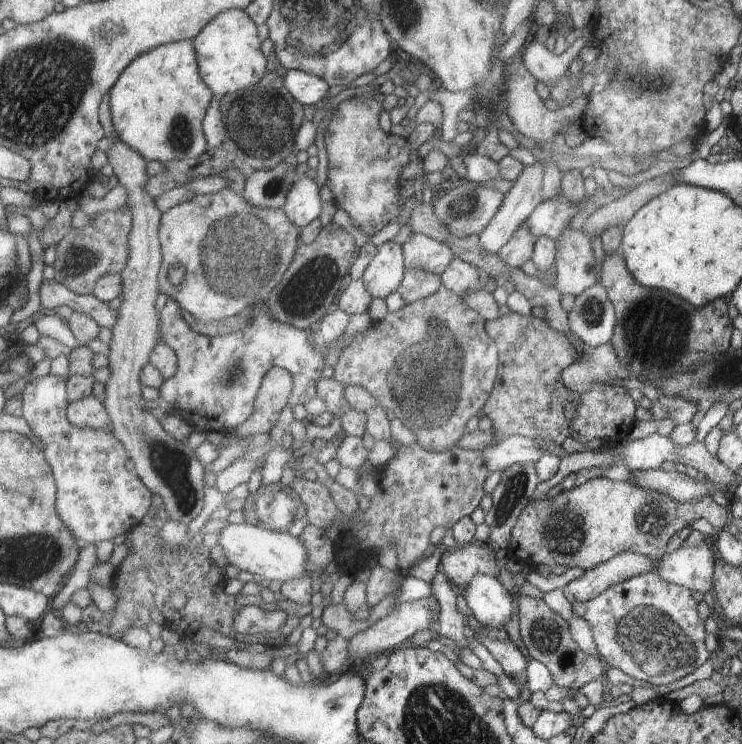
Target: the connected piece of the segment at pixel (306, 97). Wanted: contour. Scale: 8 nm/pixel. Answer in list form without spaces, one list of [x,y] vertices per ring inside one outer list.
[[[287,69],[284,77],[288,92],[300,104],[315,105],[328,94],[329,84],[314,74],[298,69]]]

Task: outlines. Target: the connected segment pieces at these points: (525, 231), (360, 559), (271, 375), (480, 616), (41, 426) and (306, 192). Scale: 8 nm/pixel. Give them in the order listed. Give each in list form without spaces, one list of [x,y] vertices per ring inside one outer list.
[[[522,224],[512,234],[512,238],[498,250],[497,255],[504,264],[508,264],[512,268],[521,268],[524,263],[531,260],[537,240],[538,236],[534,236],[530,232],[530,228],[526,224]]]
[[[416,443],[408,444],[408,446],[402,445],[393,458],[381,465],[378,476],[378,491],[372,498],[366,512],[357,510],[350,514],[342,513],[341,508],[338,508],[325,484],[320,483],[320,481],[311,482],[304,476],[294,478],[294,482],[288,488],[297,493],[306,504],[308,524],[314,524],[318,528],[325,529],[332,537],[335,537],[333,533],[335,532],[336,522],[338,524],[348,524],[350,520],[356,520],[356,518],[362,520],[360,528],[350,530],[350,532],[342,532],[340,543],[336,543],[339,548],[339,557],[335,561],[335,568],[357,572],[362,567],[367,566],[368,554],[378,552],[386,546],[391,546],[396,550],[398,569],[407,573],[408,569],[416,564],[416,560],[420,556],[424,556],[424,552],[430,548],[430,532],[434,528],[444,526],[446,529],[450,529],[461,518],[469,516],[475,508],[478,508],[480,500],[487,494],[484,490],[484,484],[491,472],[487,468],[484,454],[480,450],[463,449],[456,445],[450,450],[446,450],[446,452],[426,452],[420,444]]]
[[[274,367],[267,372],[263,379],[262,389],[255,402],[252,416],[239,427],[232,428],[227,434],[234,433],[238,437],[250,434],[264,434],[270,432],[278,422],[284,406],[288,405],[288,398],[292,394],[293,378],[288,370]]]
[[[479,574],[472,578],[465,591],[467,606],[477,625],[487,630],[506,628],[516,604],[497,577]]]
[[[48,374],[26,384],[22,392],[22,417],[44,445],[43,452],[55,472],[60,520],[82,548],[86,544],[112,541],[140,524],[152,504],[152,496],[143,480],[126,470],[127,449],[114,434],[80,428],[68,420],[66,382],[62,377]]]
[[[302,176],[288,192],[287,200],[280,209],[300,228],[310,224],[322,212],[322,198],[316,181]]]

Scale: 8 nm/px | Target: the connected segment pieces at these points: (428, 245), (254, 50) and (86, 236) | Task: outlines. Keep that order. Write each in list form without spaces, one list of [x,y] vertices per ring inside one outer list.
[[[413,233],[401,247],[406,257],[406,266],[412,270],[420,268],[441,274],[455,259],[448,244],[435,241],[422,233]]]
[[[244,10],[221,12],[193,38],[192,44],[195,45],[200,76],[216,97],[254,87],[268,70],[268,60],[260,48],[262,40],[258,38],[256,23]]]
[[[128,204],[116,208],[116,210],[102,210],[94,214],[94,220],[85,217],[86,222],[81,228],[73,227],[56,245],[56,260],[52,266],[55,270],[55,279],[68,290],[79,295],[92,295],[95,284],[99,278],[107,274],[120,274],[127,266],[131,252],[131,230],[134,222],[134,214]]]

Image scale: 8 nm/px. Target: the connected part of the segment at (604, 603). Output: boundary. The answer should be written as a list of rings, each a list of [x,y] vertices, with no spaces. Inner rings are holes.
[[[656,573],[639,574],[606,588],[602,594],[592,600],[572,602],[571,605],[575,617],[587,620],[588,624],[591,624],[598,655],[606,660],[610,669],[618,668],[636,680],[649,682],[654,688],[680,680],[710,658],[710,652],[704,646],[705,620],[698,616],[696,610],[698,602],[692,598],[691,590],[670,583]]]

